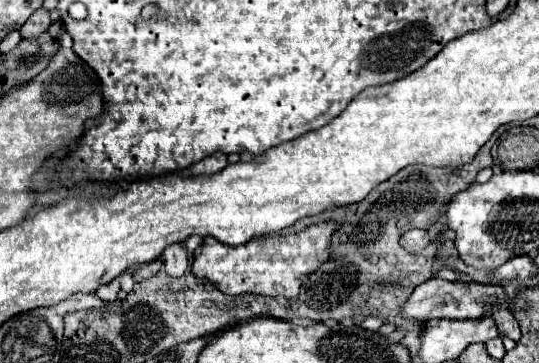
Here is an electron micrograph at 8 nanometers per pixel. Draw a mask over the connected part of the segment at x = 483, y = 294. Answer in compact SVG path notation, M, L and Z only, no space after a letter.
M429 279L415 287L415 291L409 295L405 303L399 307L399 315L403 319L415 319L419 323L427 323L433 319L483 319L491 317L497 325L497 331L501 337L509 337L513 341L519 341L521 331L519 323L513 317L513 311L507 307L507 291L503 285L495 283L463 283L463 281L443 281L443 279Z

